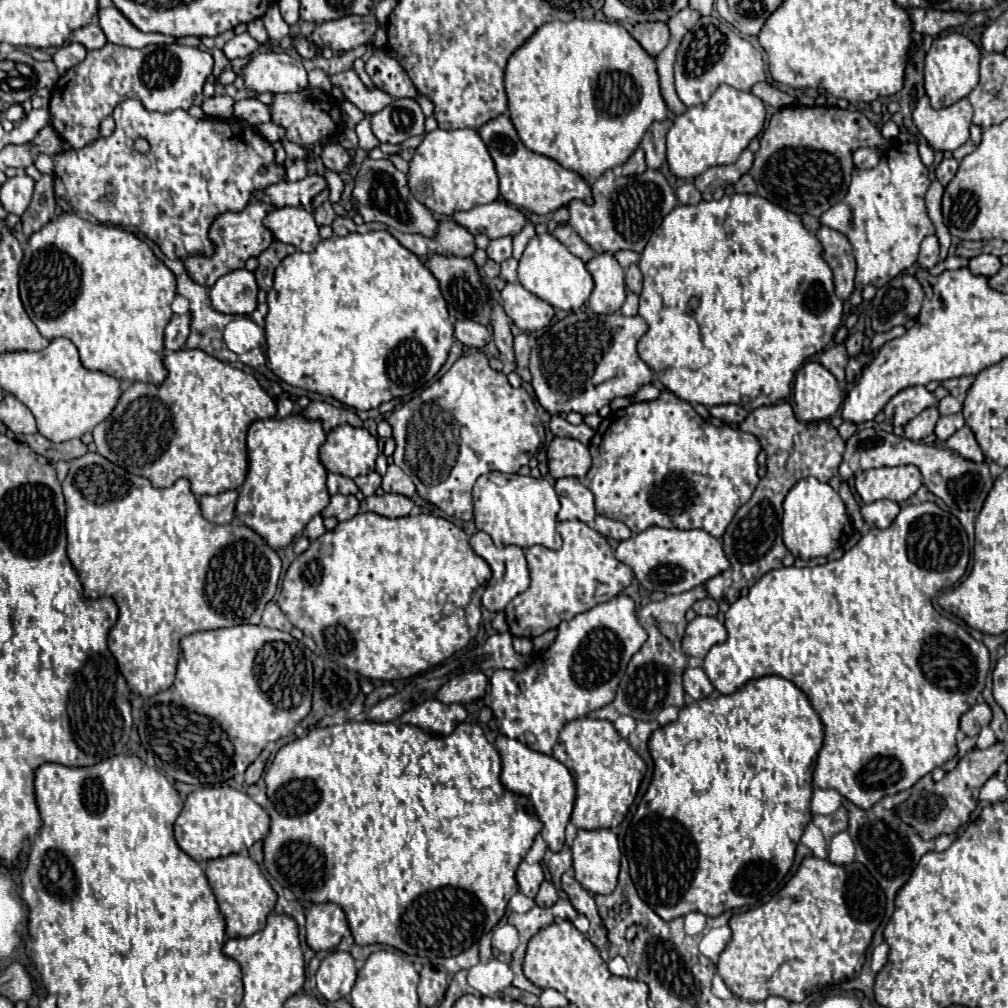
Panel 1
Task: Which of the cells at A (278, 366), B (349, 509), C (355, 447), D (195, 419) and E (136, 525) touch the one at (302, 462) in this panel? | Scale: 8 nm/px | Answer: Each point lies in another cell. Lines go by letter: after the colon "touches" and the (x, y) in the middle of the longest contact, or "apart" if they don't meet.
A: apart
B: touches (326, 505)
C: touches (319, 456)
D: touches (247, 450)
E: touches (257, 533)

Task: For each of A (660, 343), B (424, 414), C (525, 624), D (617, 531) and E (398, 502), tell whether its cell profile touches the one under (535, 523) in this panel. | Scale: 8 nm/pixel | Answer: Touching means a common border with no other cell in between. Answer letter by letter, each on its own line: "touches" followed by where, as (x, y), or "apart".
A: apart
B: touches (475, 482)
C: touches (549, 547)
D: apart
E: apart

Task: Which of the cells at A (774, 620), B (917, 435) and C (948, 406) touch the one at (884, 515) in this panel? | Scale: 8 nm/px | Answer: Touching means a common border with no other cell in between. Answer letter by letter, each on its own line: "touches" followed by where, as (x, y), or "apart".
A: touches (886, 527)
B: apart
C: apart

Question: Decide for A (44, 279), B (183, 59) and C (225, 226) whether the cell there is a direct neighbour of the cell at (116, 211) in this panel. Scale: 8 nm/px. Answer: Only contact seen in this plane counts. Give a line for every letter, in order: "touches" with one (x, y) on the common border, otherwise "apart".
A: touches (98, 222)
B: touches (147, 108)
C: touches (215, 220)

